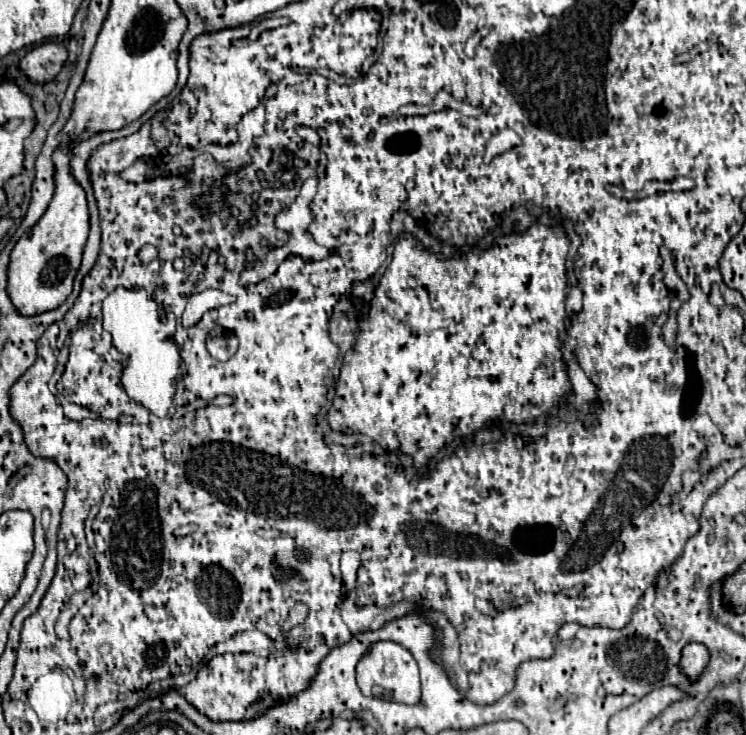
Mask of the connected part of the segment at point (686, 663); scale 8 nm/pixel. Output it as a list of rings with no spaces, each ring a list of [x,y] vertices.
[[[692,643],[688,647],[684,647],[684,659],[680,661],[680,667],[684,667],[684,673],[698,673],[706,667],[708,663],[708,651],[704,645]]]

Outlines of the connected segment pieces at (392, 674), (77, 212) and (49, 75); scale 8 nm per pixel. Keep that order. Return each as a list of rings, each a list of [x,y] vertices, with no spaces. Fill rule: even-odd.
[[[376,641],[370,645],[370,649],[362,655],[358,667],[356,667],[356,681],[363,695],[366,697],[382,697],[394,700],[406,705],[416,705],[420,701],[420,679],[418,679],[418,665],[412,657],[412,653],[394,643],[394,641]],[[366,677],[370,677],[370,685]]]
[[[64,143],[52,155],[56,163],[56,191],[48,211],[28,235],[22,235],[10,255],[8,295],[22,315],[36,315],[60,307],[72,293],[72,281],[80,269],[84,243],[88,239],[90,213],[86,193],[70,171],[70,145]]]
[[[48,41],[28,51],[20,67],[32,81],[46,83],[46,81],[52,81],[60,73],[66,57],[68,57],[68,51],[62,43]]]

